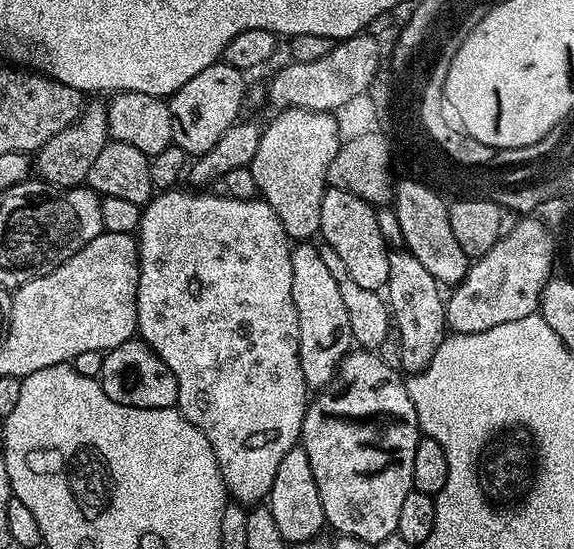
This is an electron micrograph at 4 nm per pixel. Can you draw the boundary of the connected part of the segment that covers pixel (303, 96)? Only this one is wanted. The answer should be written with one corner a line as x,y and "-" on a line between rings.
360,34
332,43
329,54
325,54
325,58
317,58
317,62
287,62
267,88
272,106
275,110
308,108
314,112
334,113
335,108
353,103
362,92
364,95
370,89
380,75
379,44
376,37

